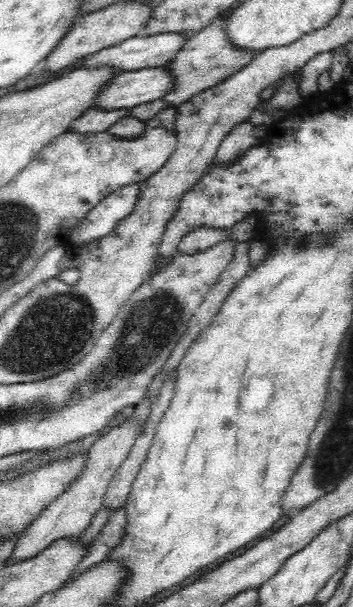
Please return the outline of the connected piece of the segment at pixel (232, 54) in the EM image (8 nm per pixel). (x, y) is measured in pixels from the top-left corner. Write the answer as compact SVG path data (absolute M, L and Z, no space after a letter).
M219 20L207 25L189 38L183 44L183 48L163 66L165 71L169 71L169 78L173 79L173 84L170 85L169 92L165 92L161 102L173 108L183 104L193 95L229 78L238 69L249 64L256 54L257 52L253 51L239 51L233 43L229 42L229 37L225 35L225 22Z

